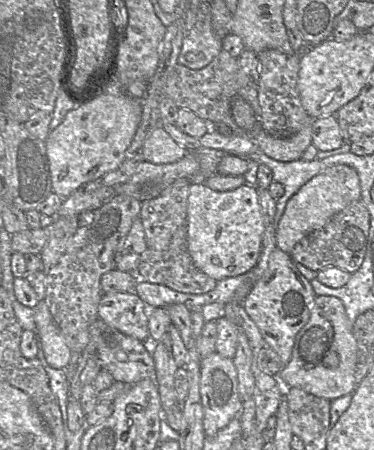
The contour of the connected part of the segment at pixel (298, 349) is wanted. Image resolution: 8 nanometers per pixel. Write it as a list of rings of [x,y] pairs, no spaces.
[[[334,296],[315,297],[310,318],[295,338],[288,364],[278,374],[284,388],[299,388],[329,401],[355,390],[357,343],[343,302]]]

